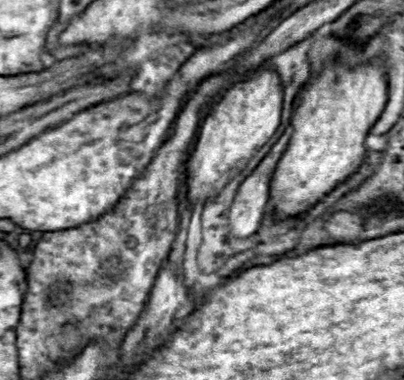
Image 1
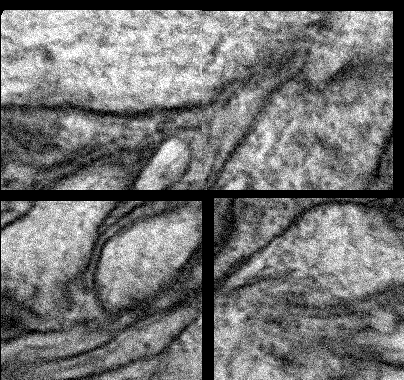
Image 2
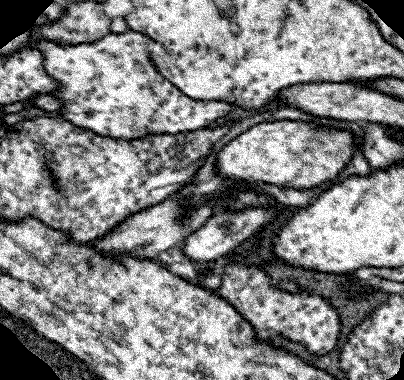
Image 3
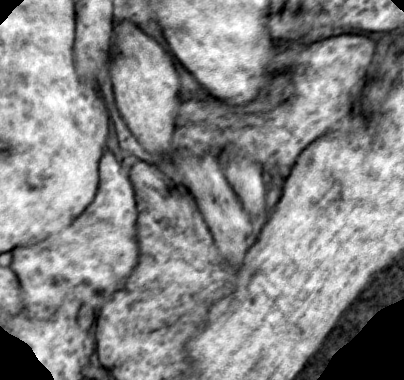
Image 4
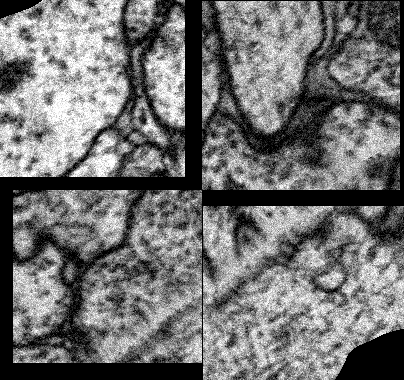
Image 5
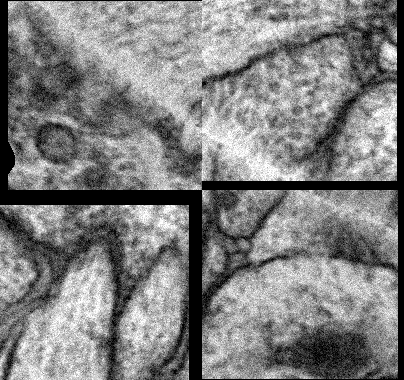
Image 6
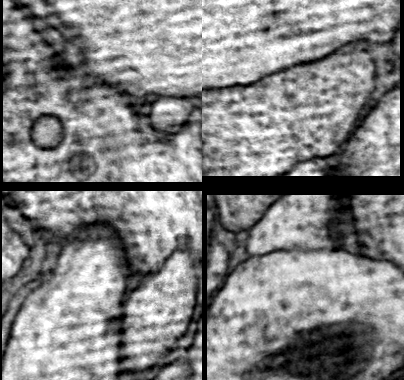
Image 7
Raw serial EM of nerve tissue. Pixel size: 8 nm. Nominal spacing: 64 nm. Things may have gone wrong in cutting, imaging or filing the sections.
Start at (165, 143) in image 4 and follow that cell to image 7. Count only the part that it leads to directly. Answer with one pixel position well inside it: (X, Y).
(160, 313)

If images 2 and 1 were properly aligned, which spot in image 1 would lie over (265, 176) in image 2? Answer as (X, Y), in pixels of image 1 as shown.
(136, 241)

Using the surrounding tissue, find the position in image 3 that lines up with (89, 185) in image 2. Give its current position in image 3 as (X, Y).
(299, 257)

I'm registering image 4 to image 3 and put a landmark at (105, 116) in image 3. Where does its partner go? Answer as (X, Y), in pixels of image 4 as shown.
(106, 278)

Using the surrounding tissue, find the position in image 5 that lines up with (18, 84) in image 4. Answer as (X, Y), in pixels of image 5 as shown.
(48, 35)

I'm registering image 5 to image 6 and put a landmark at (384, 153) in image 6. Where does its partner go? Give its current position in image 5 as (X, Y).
(23, 278)

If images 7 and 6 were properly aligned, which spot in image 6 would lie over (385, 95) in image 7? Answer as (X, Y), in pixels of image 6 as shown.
(362, 88)

